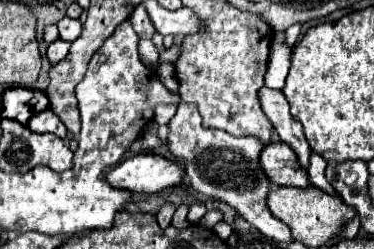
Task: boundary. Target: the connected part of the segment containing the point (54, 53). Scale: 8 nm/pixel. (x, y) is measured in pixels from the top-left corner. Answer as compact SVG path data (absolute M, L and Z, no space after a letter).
M56 39L54 43L48 45L46 55L48 55L50 63L54 65L54 63L58 63L58 61L68 53L68 49L70 49L70 43L66 43L66 41L62 41L62 39Z

